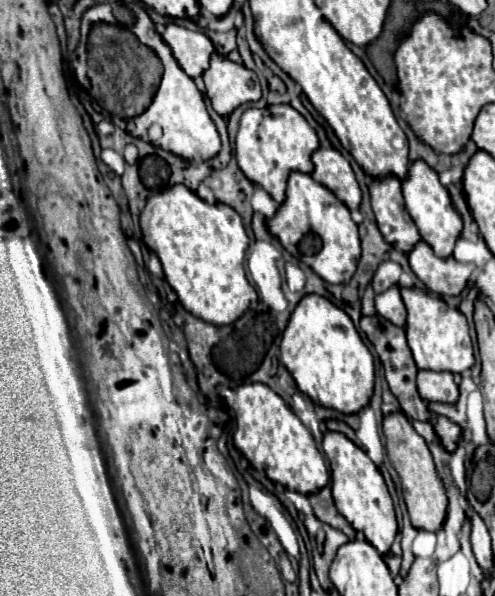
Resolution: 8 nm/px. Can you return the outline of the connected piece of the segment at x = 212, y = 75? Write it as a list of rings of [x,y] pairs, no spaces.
[[[216,52],[212,54],[210,68],[204,72],[204,84],[206,96],[220,116],[228,116],[240,104],[258,102],[262,96],[260,82],[252,70]]]

